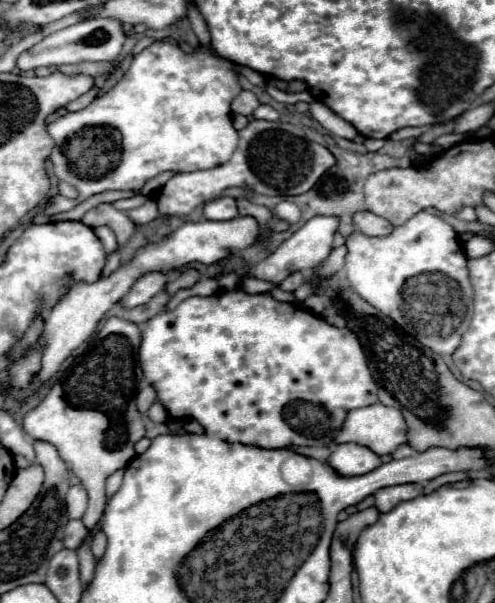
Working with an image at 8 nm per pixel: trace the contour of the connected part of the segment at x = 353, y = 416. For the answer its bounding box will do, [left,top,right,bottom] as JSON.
[333,404,405,454]

